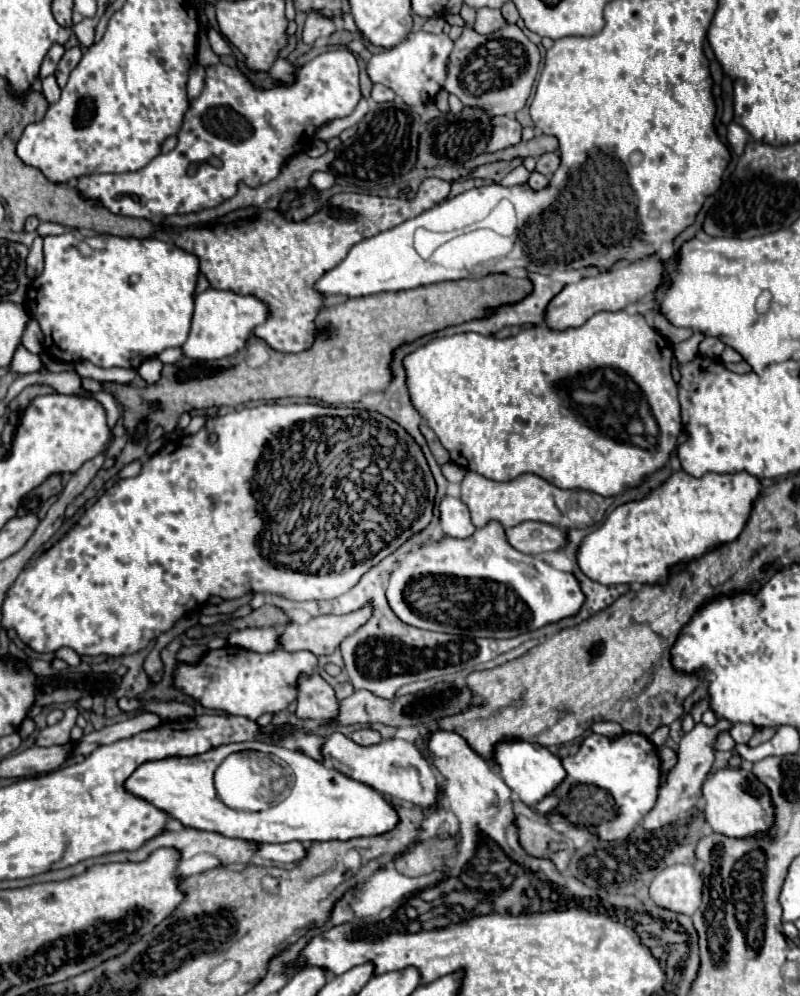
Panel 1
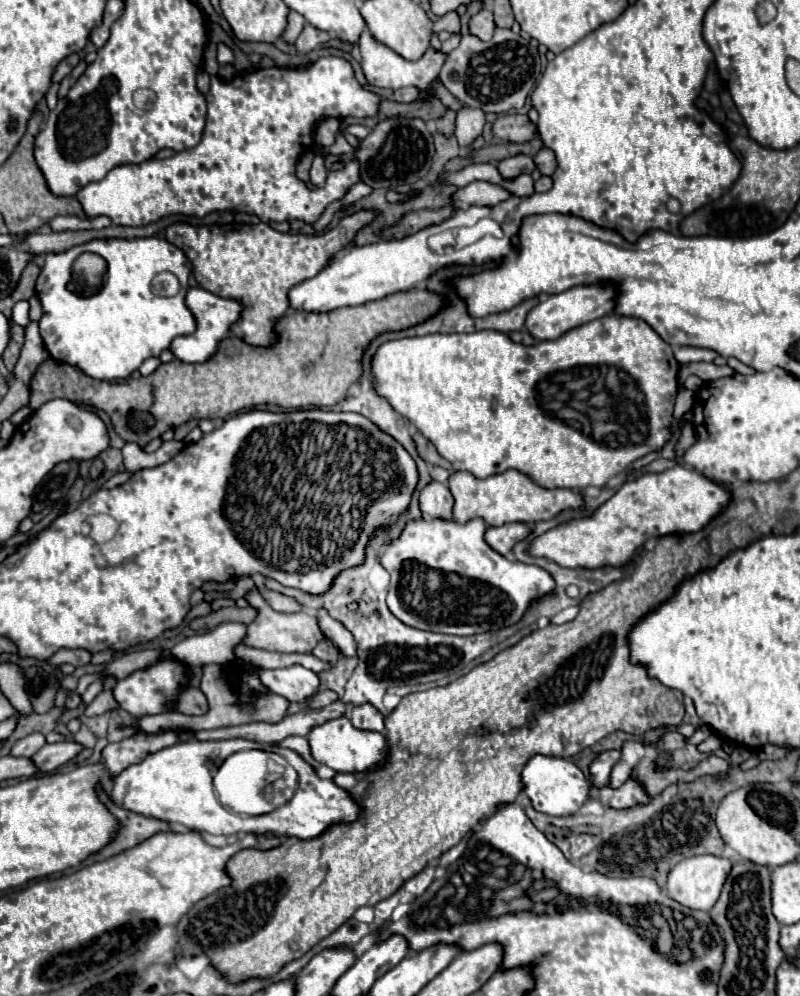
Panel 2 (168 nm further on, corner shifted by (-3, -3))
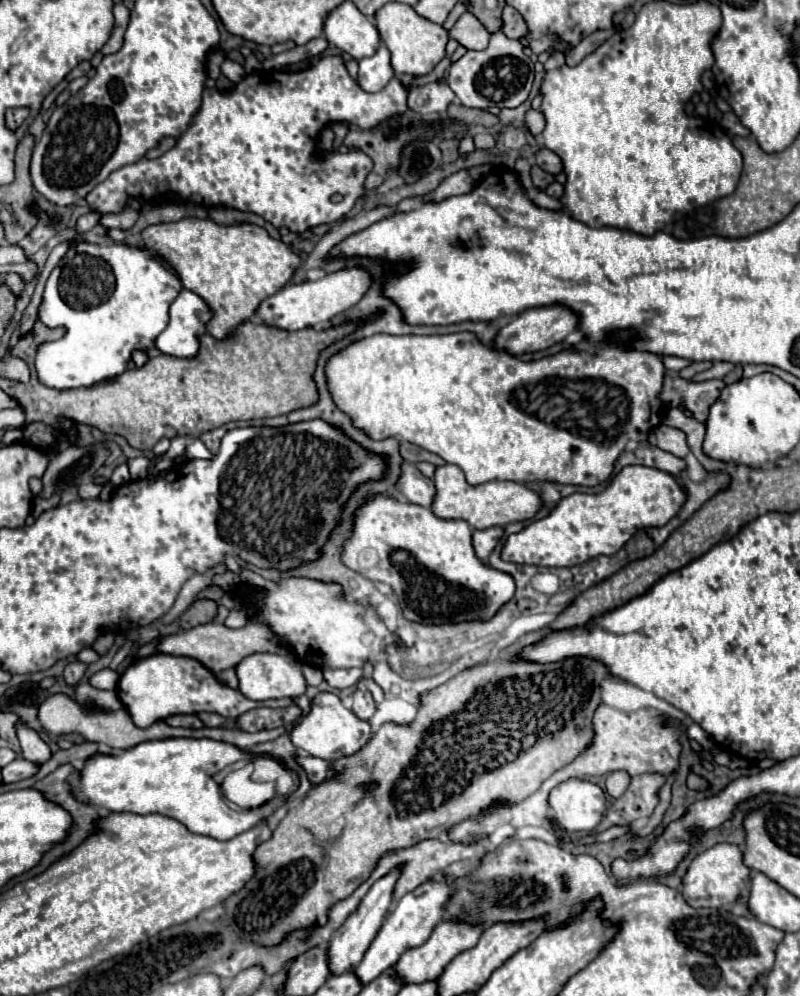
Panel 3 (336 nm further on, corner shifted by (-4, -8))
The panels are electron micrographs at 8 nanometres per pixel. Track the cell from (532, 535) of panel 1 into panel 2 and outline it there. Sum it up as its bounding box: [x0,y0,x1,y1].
[485,522,529,556]

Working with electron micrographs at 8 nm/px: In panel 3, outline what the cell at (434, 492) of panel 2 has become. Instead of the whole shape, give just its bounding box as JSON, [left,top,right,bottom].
[398,463,434,507]

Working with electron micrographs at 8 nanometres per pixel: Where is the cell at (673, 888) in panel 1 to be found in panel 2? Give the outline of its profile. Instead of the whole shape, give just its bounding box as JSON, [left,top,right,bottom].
[667,854,733,910]

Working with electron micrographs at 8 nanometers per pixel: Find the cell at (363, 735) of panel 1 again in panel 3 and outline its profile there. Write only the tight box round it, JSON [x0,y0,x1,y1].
[352,689,374,721]

